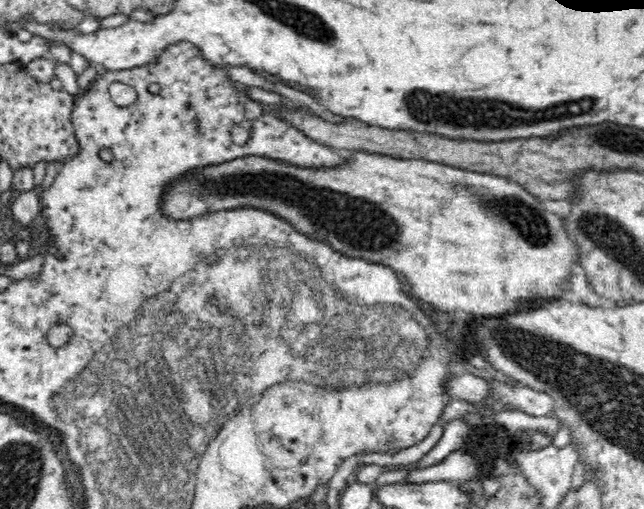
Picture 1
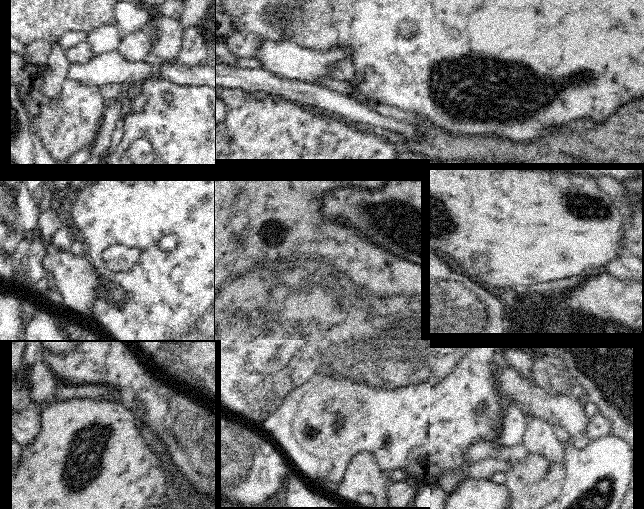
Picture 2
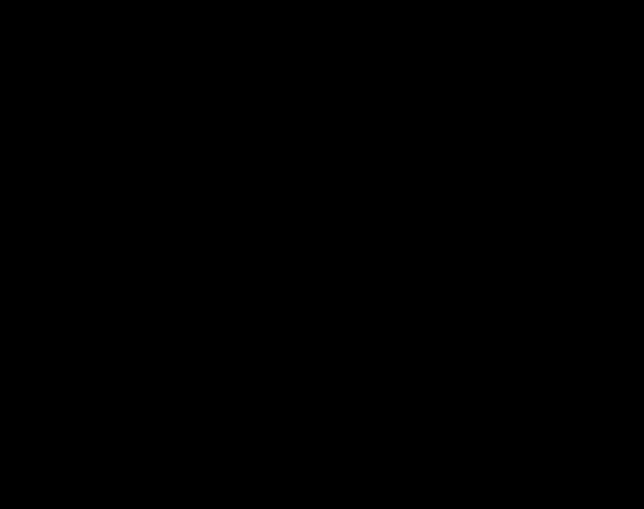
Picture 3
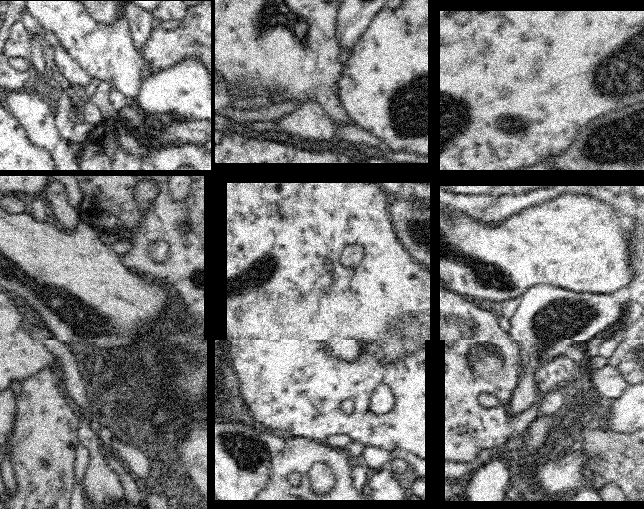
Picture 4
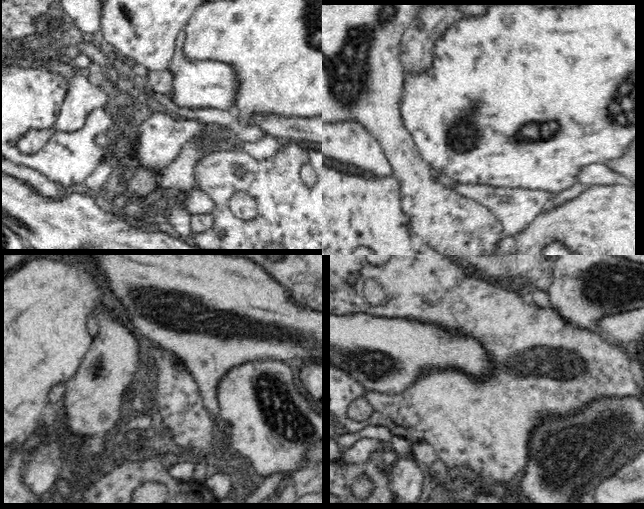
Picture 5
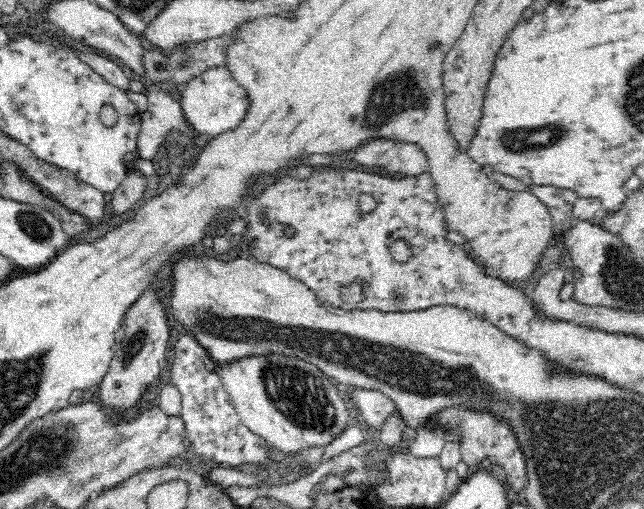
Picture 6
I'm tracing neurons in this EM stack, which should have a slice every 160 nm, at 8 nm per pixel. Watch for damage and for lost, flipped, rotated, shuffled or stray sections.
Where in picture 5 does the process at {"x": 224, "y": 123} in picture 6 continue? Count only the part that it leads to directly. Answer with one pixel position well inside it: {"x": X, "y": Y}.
{"x": 196, "y": 86}

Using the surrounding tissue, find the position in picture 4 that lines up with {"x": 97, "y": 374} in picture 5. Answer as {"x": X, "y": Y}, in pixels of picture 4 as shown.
{"x": 50, "y": 388}

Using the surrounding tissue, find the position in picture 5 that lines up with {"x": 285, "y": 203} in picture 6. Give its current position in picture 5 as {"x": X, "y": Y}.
{"x": 269, "y": 198}

